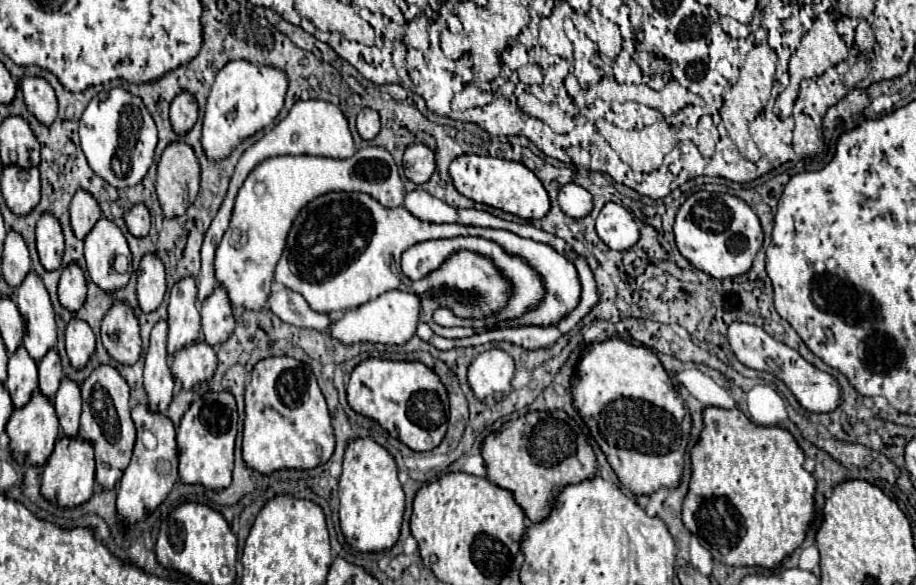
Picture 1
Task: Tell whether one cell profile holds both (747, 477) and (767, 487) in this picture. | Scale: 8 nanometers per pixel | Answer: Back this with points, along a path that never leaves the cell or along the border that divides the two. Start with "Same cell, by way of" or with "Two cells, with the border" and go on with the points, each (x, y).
Same cell, by way of (750, 492)

